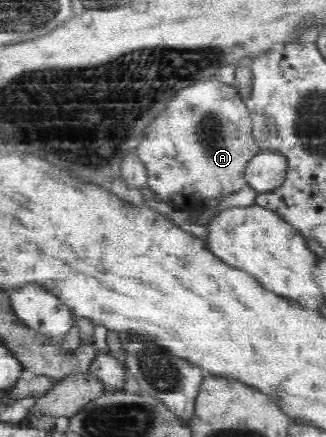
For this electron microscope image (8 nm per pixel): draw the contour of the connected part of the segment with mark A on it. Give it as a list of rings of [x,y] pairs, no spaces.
[[[212,77],[178,91],[165,109],[150,121],[136,151],[147,173],[146,188],[154,191],[159,201],[170,203],[174,195],[194,201],[213,197],[219,199],[238,192],[247,184],[245,173],[248,161],[260,150],[253,137],[252,114],[248,112],[246,100],[236,86]]]

